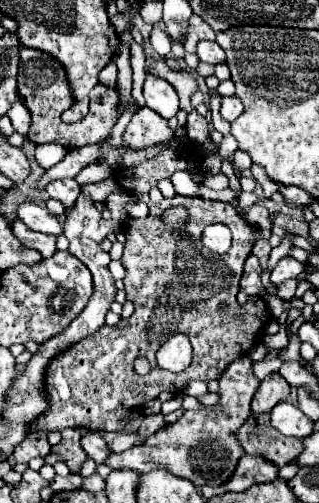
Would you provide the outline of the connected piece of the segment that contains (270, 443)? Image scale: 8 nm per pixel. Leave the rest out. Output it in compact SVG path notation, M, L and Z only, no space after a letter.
M251 415L249 421L239 429L237 439L241 441L241 447L249 455L261 455L267 461L275 463L277 467L283 467L291 463L299 453L303 451L301 437L285 437L277 433L269 425L269 415Z

